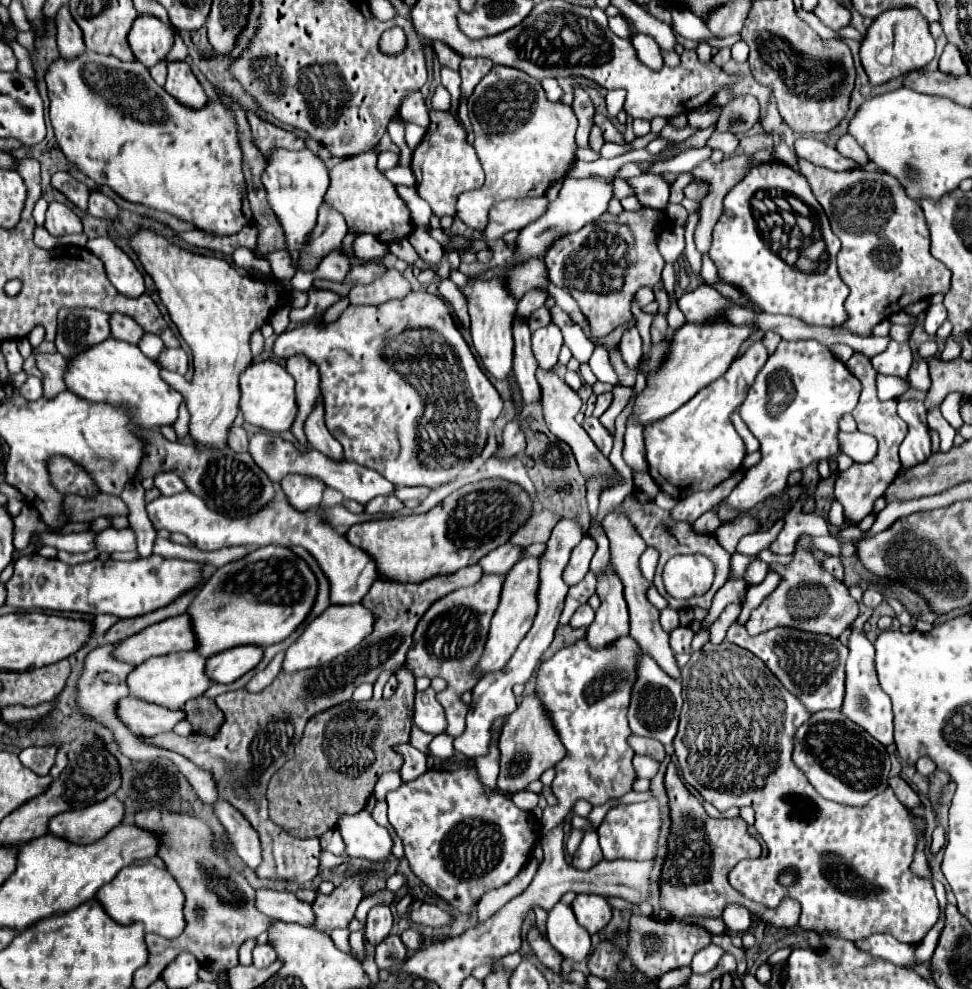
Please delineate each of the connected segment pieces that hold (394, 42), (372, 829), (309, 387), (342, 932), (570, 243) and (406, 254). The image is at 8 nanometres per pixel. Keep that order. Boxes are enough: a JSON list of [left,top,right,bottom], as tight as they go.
[[381,27,405,53],[337,809,393,861],[285,355,321,449],[331,929,353,953],[545,209,667,337],[389,239,419,265]]

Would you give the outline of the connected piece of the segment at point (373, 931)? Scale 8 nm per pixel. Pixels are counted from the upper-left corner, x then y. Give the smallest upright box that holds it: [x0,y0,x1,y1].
[365,905,393,945]

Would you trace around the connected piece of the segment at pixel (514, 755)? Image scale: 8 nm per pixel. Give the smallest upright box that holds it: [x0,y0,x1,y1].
[497,691,565,793]

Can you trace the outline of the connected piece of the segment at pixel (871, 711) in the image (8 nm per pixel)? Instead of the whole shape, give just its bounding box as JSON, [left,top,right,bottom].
[841,631,893,745]

